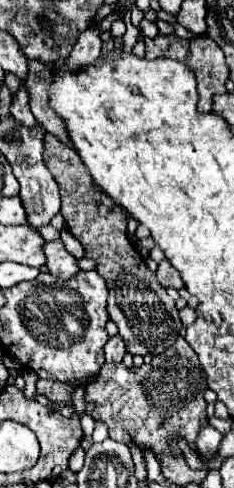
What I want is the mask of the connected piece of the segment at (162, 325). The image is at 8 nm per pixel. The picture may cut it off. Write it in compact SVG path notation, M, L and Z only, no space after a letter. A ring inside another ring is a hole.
M44 134L44 164L60 186L62 216L68 232L82 244L84 256L96 262L96 272L108 284L108 316L118 326L126 350L132 356L154 356L164 352L174 344L182 320L174 300L158 284L154 272L144 264L134 244L128 240L128 214L122 208L116 208L108 196L92 188L92 180L88 180L88 172L84 172L84 164L80 164L76 152L52 134Z

